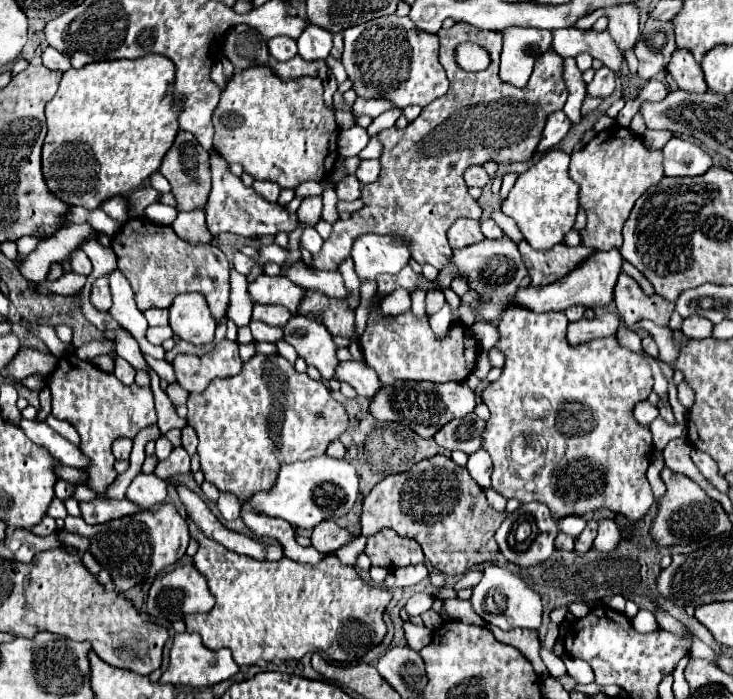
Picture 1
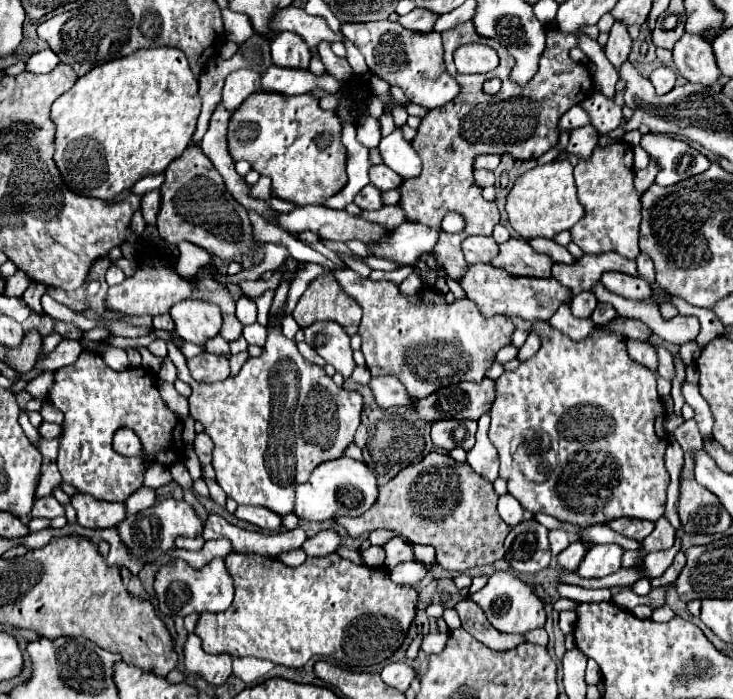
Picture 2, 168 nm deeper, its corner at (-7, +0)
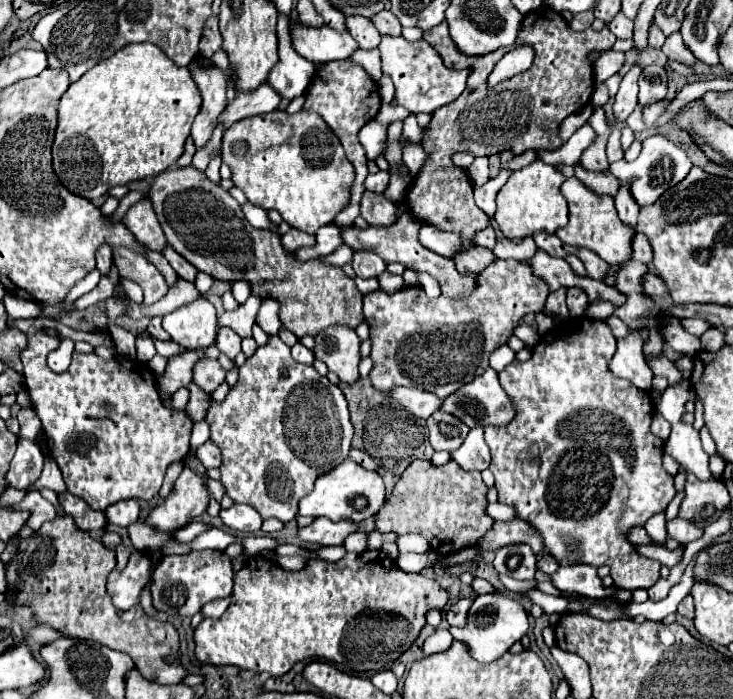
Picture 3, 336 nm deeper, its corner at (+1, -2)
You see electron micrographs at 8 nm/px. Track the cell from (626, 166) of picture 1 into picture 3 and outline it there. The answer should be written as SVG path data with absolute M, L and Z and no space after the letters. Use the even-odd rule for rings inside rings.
M577 177L567 179L561 185L561 193L569 203L569 223L565 227L557 229L555 235L563 243L577 247L577 249L595 251L609 265L617 265L617 263L631 259L631 241L633 241L635 231L629 229L629 225L621 225L611 195L595 193L585 183L581 183Z

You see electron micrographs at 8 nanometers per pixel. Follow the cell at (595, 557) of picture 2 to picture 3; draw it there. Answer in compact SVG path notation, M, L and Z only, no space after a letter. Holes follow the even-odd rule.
M561 565L551 579L561 591L575 591L587 597L608 597L620 590L614 585L604 587L595 565Z

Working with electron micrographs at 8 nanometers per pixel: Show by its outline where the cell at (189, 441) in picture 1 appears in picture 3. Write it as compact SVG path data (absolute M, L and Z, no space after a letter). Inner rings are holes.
M205 441L201 447L197 447L195 455L207 469L221 465L221 451L217 449L217 445L213 441Z

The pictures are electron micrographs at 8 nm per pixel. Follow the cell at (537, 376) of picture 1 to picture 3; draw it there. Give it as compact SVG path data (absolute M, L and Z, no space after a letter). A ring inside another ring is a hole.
M579 319L545 333L535 345L531 359L523 363L513 361L499 373L499 383L513 403L515 417L509 425L485 427L485 441L493 457L489 469L495 475L499 501L515 507L519 519L529 521L543 535L545 551L549 549L547 553L561 565L609 565L615 585L633 591L655 585L661 565L659 561L639 557L625 533L635 525L645 525L651 515L665 511L675 497L675 489L673 475L661 467L663 441L649 429L655 415L651 393L637 389L621 377L613 377L609 369L613 353L615 337L603 321ZM593 411L609 415L611 425L607 421L603 421L603 427L597 427L597 421L591 423L589 415ZM617 429L625 429L627 439L621 439ZM603 435L609 435L607 443L601 441Z

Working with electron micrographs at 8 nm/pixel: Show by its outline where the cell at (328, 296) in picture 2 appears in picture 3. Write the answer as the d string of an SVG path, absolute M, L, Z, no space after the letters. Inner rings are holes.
M193 165L189 167L175 167L159 173L153 179L149 199L153 203L153 209L157 213L159 225L167 237L167 243L183 255L189 263L193 263L199 271L223 279L223 281L237 281L237 279L247 279L253 285L253 293L261 297L275 297L281 303L281 323L287 327L291 333L297 337L303 335L317 335L329 325L347 325L355 329L363 321L361 313L361 293L355 287L353 279L349 279L339 267L325 265L317 259L313 261L295 261L281 245L281 239L277 233L265 231L265 229L255 229L249 225L245 219L241 205L225 191L219 183L213 183L207 179L207 175Z

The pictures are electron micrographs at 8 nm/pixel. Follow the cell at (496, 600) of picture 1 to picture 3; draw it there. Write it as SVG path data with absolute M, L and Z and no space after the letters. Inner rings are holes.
M487 593L475 597L467 617L467 625L463 629L451 631L451 635L453 639L463 641L477 661L491 663L499 659L515 641L519 641L527 633L527 629L529 629L527 611L519 601L507 597L505 593Z

